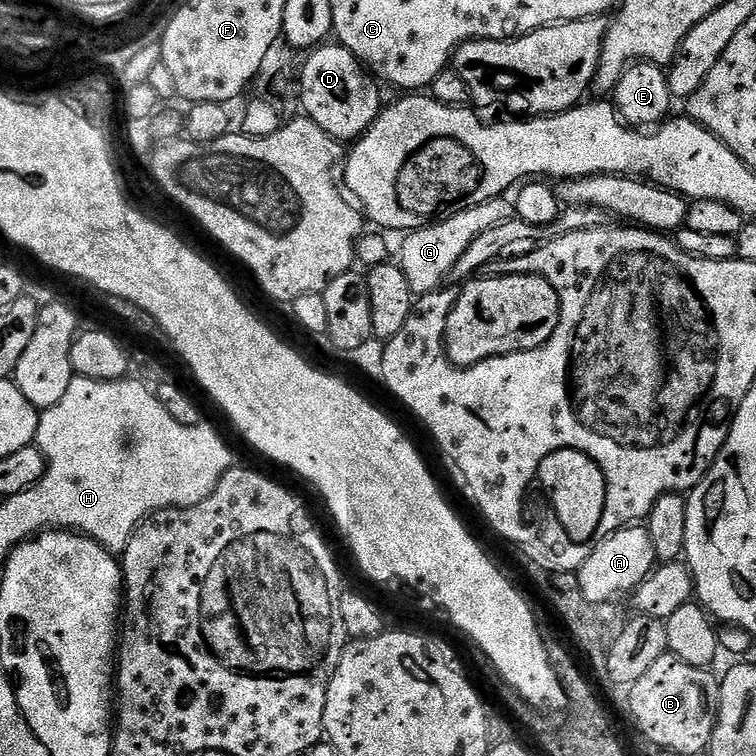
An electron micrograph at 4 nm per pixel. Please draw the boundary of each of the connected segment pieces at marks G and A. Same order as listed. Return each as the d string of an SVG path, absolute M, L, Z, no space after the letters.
M499 196L490 202L470 206L453 216L445 216L444 219L428 224L424 228L411 229L403 237L405 240L402 267L408 285L412 288L413 297L419 298L428 292L437 291L451 277L452 267L458 262L458 258L462 258L462 254L466 254L466 250L470 250L470 242L474 242L478 234L486 234L486 230L505 224L507 220L513 219L513 216L513 201Z
M629 526L620 528L608 535L586 558L584 565L578 570L578 587L586 602L597 606L606 606L615 596L635 592L644 579L657 567L654 542L650 538L647 527Z

